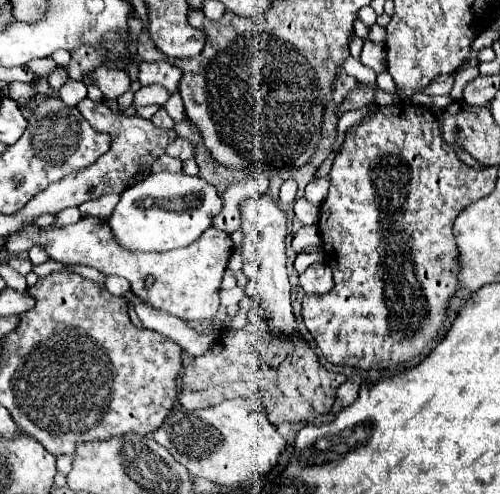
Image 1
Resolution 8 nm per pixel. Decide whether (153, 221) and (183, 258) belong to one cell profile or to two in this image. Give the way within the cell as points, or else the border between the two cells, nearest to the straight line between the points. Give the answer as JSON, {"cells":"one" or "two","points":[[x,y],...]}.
{"cells":"two","points":[[124,248],[128,249],[128,252],[172,251],[175,249],[188,247],[191,243],[193,243],[193,241],[196,241],[209,227]]}

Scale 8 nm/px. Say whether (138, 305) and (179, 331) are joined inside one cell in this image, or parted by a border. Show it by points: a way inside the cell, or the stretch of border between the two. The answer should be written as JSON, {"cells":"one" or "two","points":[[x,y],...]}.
{"cells":"one","points":[[157,322]]}

